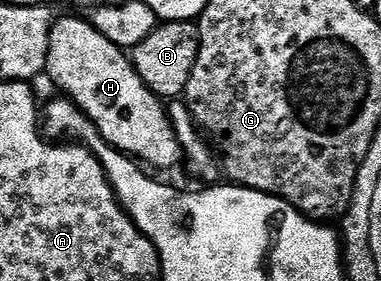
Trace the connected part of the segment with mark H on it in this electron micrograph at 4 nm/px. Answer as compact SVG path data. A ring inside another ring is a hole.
M63 16L59 21L56 19L52 23L51 37L47 43L45 72L51 75L52 82L60 88L59 92L96 124L101 138L108 146L127 153L144 165L152 164L155 168L171 168L181 160L179 140L175 136L164 101L154 96L145 86L145 82L141 82L130 55L113 42L109 42L109 38L98 32L90 19L78 20L75 16Z

